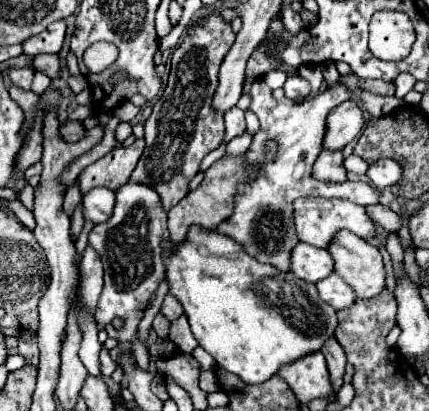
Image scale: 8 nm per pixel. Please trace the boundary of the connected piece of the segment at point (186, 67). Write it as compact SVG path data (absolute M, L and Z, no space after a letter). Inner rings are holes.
M205 17L195 21L171 55L171 71L161 99L153 105L151 117L145 121L145 151L131 173L131 183L151 187L165 211L177 205L187 193L189 183L197 175L199 165L207 153L217 149L225 137L223 113L213 109L213 95L217 89L217 73L223 57L231 49L235 33L221 17Z

